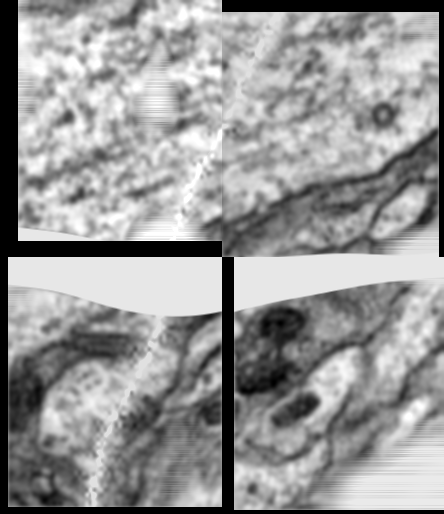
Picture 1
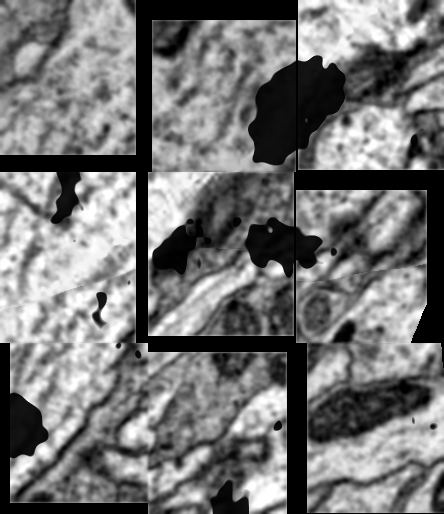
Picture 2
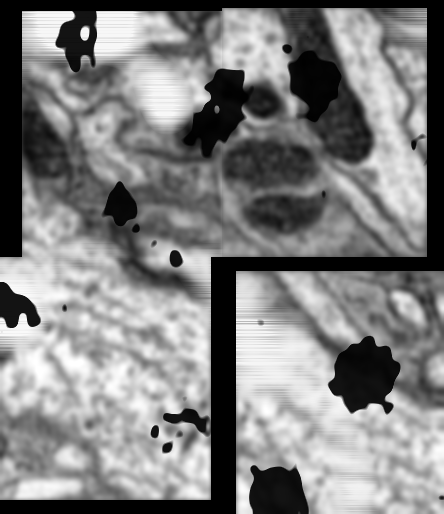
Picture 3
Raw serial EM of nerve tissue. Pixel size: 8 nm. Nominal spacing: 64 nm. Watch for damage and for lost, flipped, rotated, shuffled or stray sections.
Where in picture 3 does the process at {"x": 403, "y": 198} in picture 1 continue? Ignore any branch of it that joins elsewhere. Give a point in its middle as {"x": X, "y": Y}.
{"x": 405, "y": 303}

